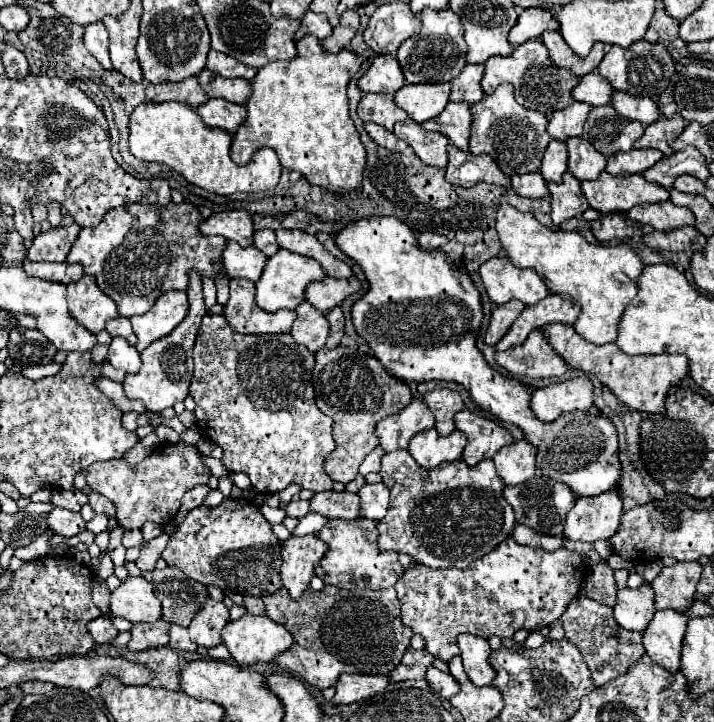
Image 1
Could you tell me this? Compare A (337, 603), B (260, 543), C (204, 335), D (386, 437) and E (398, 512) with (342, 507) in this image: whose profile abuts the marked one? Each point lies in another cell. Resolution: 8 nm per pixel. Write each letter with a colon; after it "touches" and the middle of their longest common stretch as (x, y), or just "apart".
A: apart
B: apart
C: touches (323, 490)
D: apart
E: apart

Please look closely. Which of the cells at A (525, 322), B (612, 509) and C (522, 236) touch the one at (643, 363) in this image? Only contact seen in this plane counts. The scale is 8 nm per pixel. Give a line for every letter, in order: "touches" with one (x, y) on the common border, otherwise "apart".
A: touches (555, 322)
B: apart
C: touches (589, 340)

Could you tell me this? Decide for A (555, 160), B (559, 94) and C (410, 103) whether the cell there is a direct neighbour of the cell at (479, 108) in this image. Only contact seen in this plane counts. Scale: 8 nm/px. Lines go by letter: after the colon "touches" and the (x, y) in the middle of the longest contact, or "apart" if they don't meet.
A: touches (543, 154)
B: touches (516, 99)
C: apart

